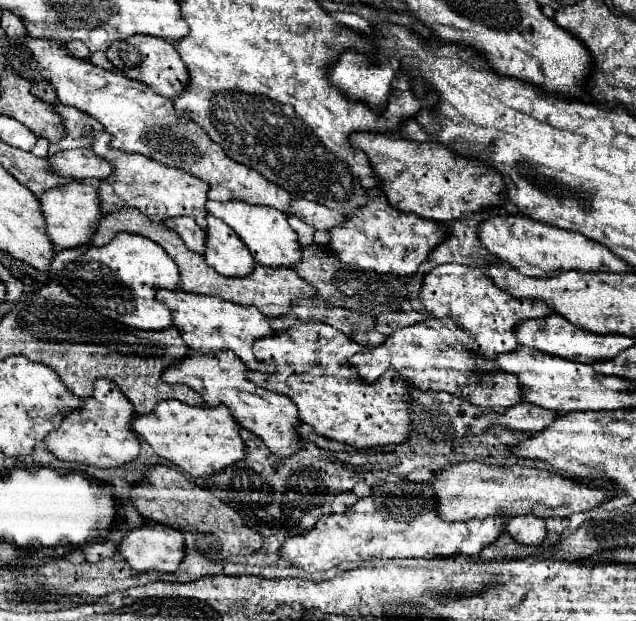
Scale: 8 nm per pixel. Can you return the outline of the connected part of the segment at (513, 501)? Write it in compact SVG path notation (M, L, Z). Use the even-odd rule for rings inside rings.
M477 461L459 463L435 473L431 485L437 491L437 511L443 519L485 519L495 513L509 517L533 513L537 517L569 517L579 511L591 511L613 495L599 487L577 483L563 473L531 469L523 465L485 465Z

